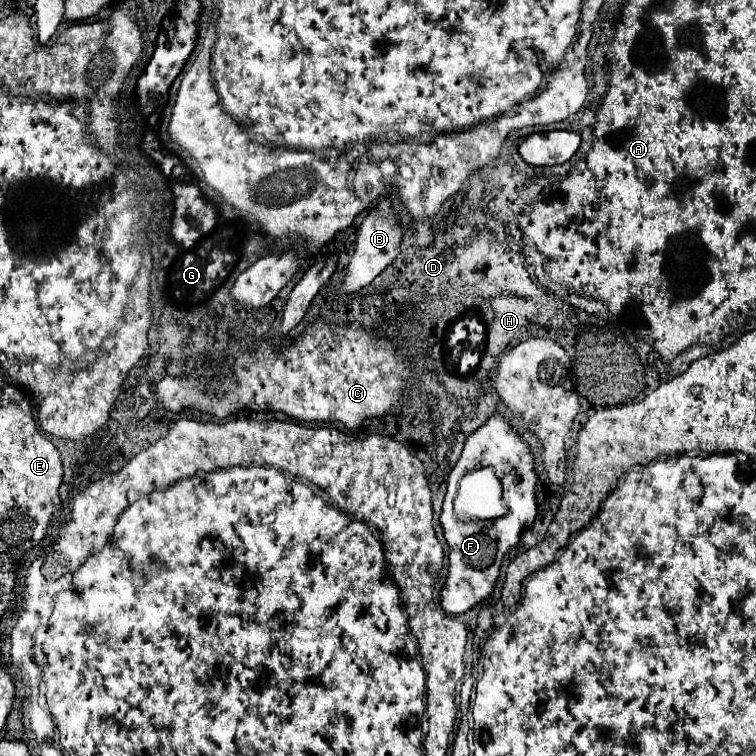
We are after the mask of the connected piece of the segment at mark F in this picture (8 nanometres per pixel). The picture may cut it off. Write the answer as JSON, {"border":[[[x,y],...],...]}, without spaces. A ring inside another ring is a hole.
{"border":[[[492,415],[478,431],[468,435],[462,455],[454,469],[448,475],[448,491],[444,497],[444,509],[440,515],[440,523],[444,529],[444,537],[450,547],[450,567],[446,583],[440,591],[440,605],[450,615],[460,615],[472,609],[476,603],[484,601],[498,579],[502,557],[510,547],[514,547],[522,533],[534,523],[536,517],[536,469],[534,469],[534,455],[530,451],[530,445],[512,429],[512,425],[502,415]],[[492,465],[496,469],[498,479],[504,487],[504,501],[508,505],[508,515],[492,519],[492,521],[480,521],[480,519],[458,519],[454,513],[454,495],[458,481],[474,471]]]}

